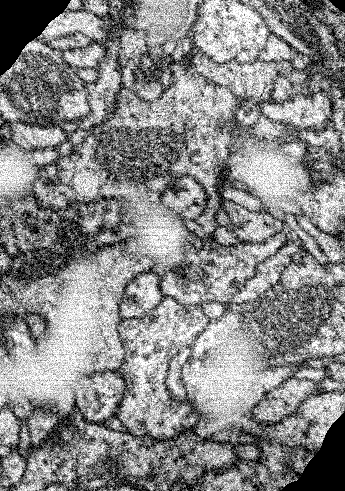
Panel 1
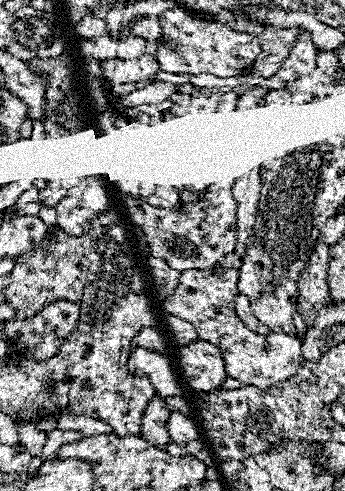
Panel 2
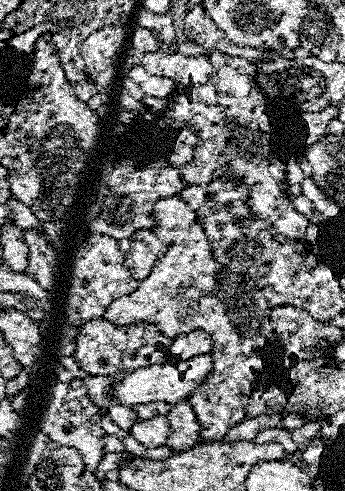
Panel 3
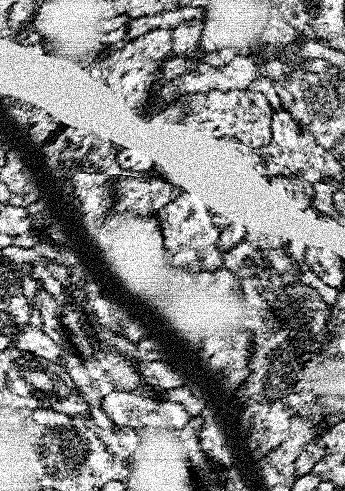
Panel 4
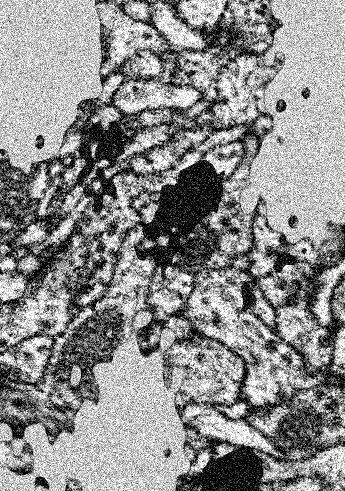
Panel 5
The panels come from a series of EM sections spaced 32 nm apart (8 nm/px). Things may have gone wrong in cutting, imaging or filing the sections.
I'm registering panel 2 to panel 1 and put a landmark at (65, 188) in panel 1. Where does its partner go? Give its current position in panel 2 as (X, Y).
(82, 212)

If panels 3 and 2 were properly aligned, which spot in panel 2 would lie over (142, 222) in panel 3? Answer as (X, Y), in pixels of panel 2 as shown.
(154, 252)

